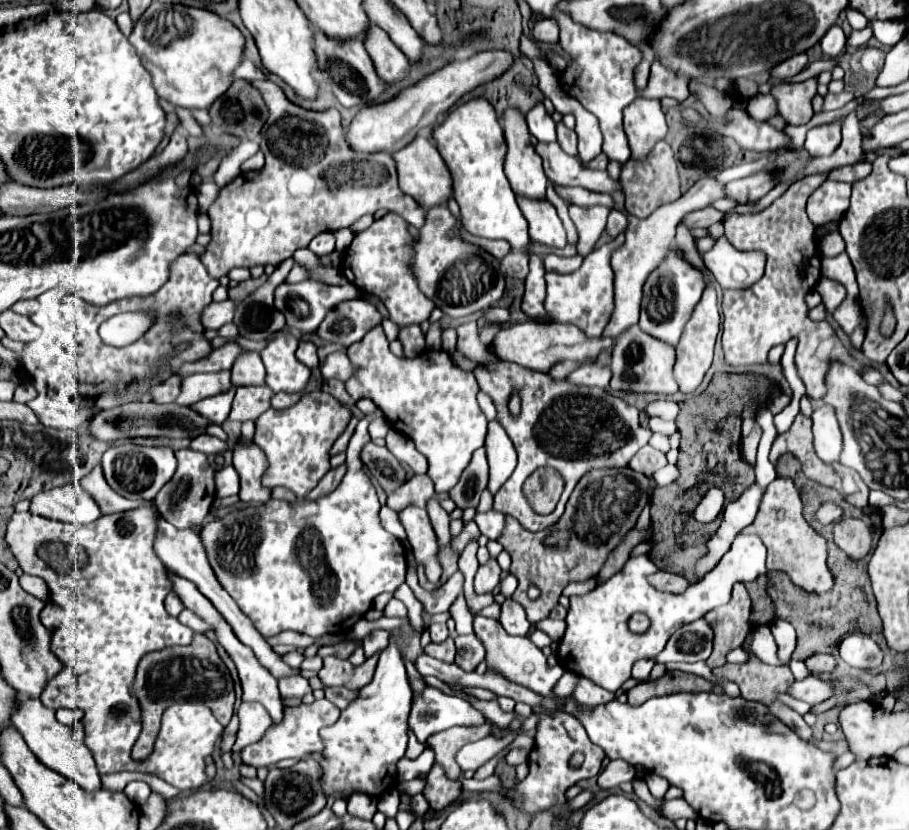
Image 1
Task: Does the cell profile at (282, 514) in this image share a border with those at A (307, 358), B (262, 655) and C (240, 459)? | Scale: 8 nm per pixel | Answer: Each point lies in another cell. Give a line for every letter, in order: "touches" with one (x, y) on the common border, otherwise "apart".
A: apart
B: touches (227, 591)
C: touches (258, 504)

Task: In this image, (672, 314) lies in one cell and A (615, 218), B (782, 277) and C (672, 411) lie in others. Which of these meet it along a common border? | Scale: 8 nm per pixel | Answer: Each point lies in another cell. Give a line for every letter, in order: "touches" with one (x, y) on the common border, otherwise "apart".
A: apart
B: apart
C: apart

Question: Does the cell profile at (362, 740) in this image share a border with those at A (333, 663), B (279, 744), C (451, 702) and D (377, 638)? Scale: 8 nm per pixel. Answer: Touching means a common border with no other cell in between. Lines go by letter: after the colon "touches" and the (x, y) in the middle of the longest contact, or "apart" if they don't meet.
A: touches (373, 674)
B: touches (327, 726)
C: touches (409, 712)
D: touches (387, 645)

